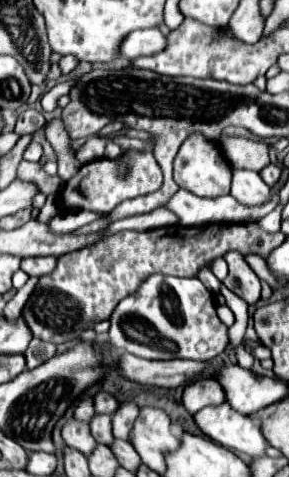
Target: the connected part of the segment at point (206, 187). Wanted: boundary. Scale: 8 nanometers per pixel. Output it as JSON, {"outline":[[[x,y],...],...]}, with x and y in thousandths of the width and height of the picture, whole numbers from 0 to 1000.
{"outline":[[[664,279],[657,287],[644,287],[644,296],[623,304],[616,325],[602,333],[602,379],[685,409],[685,413],[713,413],[713,417],[740,417],[761,409],[789,409],[796,405],[796,342],[761,308],[761,300],[747,296],[713,296],[713,287],[699,287],[699,279]]]}

